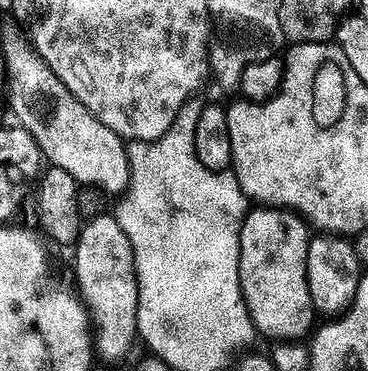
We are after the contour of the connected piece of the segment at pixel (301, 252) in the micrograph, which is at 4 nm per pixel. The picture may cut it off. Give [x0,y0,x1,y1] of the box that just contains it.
[238,205,314,341]

